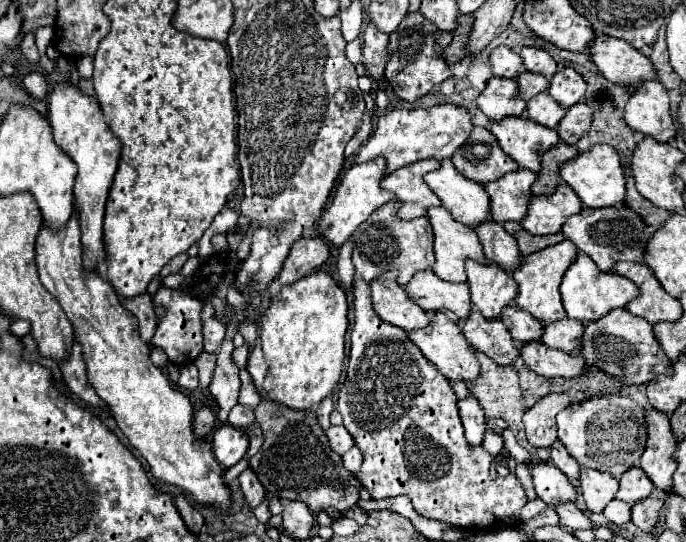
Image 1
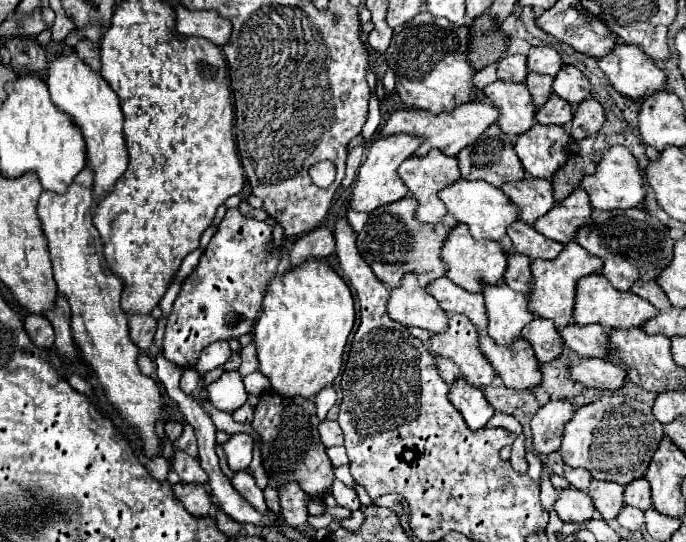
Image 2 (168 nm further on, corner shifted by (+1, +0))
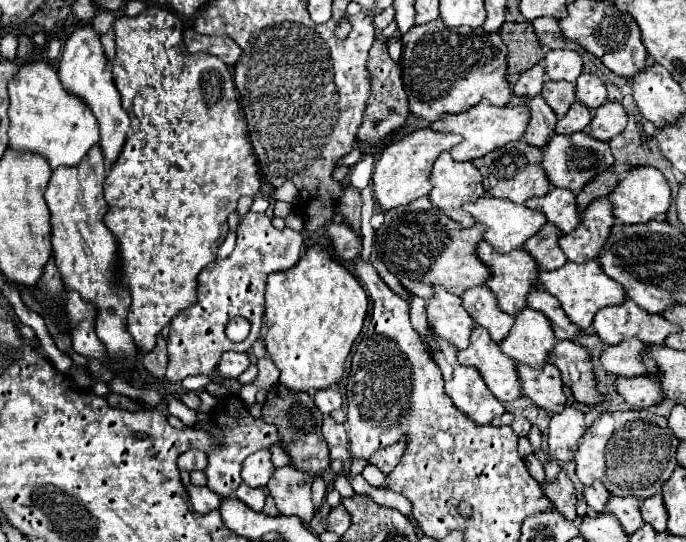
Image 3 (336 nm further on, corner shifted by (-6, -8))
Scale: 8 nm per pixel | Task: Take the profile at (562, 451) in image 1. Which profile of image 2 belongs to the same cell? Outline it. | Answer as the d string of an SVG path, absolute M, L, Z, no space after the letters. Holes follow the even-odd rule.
M564 464L564 478L578 490L586 490L590 480L592 480L588 470L584 470L584 468L568 468L566 464Z

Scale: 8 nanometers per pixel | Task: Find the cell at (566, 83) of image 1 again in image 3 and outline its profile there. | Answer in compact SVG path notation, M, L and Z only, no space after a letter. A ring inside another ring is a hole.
M581 74L577 78L577 100L583 102L591 110L607 102L607 88L603 80L595 74Z

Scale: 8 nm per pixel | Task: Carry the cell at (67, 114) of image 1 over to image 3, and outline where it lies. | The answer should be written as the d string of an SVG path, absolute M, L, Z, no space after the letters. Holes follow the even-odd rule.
M83 26L69 36L63 48L61 60L59 60L59 78L65 90L83 98L85 104L89 104L89 108L93 110L99 122L99 128L101 128L101 140L99 140L101 150L105 154L105 160L113 164L125 144L125 136L129 130L129 116L121 106L121 96L119 96L119 90L115 88L111 68L109 68L103 44L99 40L99 34L91 26Z

